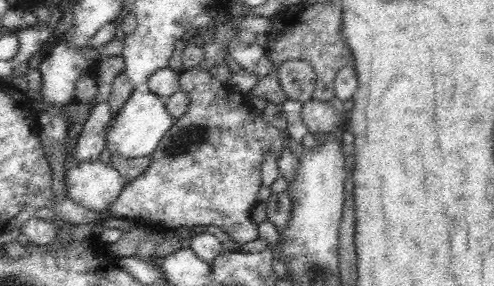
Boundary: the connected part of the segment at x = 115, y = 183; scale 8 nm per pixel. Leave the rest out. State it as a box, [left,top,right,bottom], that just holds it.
[65,160,126,213]

